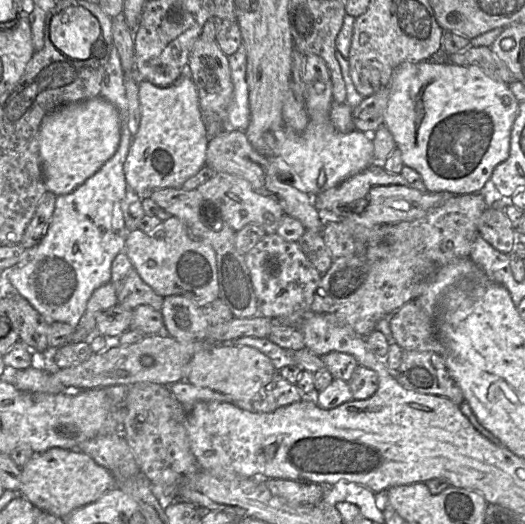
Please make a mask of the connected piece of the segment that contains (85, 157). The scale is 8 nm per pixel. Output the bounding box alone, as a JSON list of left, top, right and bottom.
[39,96,121,196]

